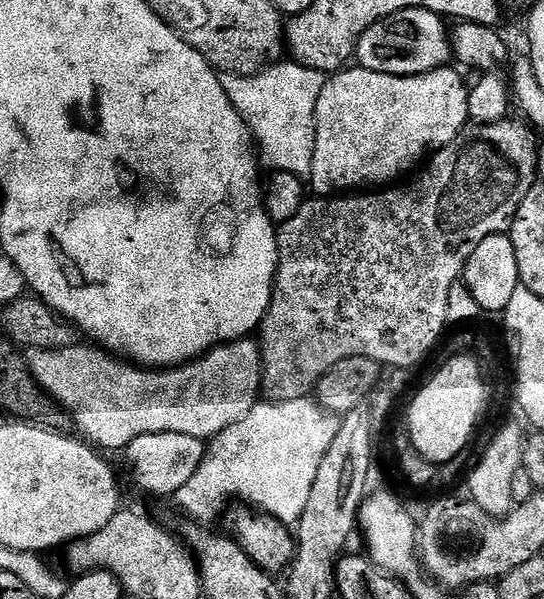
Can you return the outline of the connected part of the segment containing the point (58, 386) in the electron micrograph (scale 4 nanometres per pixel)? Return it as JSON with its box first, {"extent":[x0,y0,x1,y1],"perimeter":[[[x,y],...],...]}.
{"extent":[28,340,262,452],"perimeter":[[[254,340],[227,342],[225,346],[214,347],[213,350],[202,355],[201,358],[196,358],[193,362],[186,363],[185,366],[171,366],[169,368],[143,368],[137,364],[131,364],[129,361],[123,360],[121,357],[115,356],[101,348],[95,348],[90,344],[79,344],[63,350],[31,350],[28,354],[28,365],[30,367],[30,375],[34,377],[39,387],[49,394],[62,407],[63,411],[69,415],[72,422],[75,422],[82,429],[83,435],[81,434],[81,437],[87,443],[93,444],[103,451],[118,450],[118,452],[122,452],[125,451],[128,443],[136,440],[136,436],[148,436],[149,434],[159,434],[160,432],[180,432],[180,436],[196,436],[203,440],[215,438],[217,434],[224,432],[224,428],[232,428],[232,424],[244,420],[244,416],[248,416],[248,412],[252,412],[252,408],[258,405],[260,395],[262,394],[262,347]]]}

